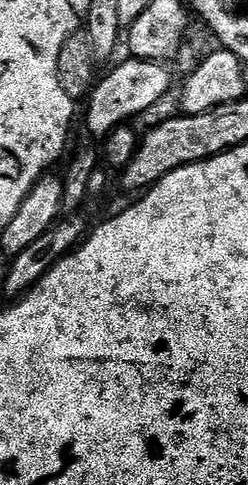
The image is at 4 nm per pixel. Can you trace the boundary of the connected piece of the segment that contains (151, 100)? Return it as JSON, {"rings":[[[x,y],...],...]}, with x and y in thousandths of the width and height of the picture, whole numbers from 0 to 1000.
{"rings":[[[512,124],[468,136],[419,163],[391,167],[351,196],[355,268],[391,289],[415,289],[476,260],[504,258],[544,235],[581,235],[629,219],[677,194],[694,177],[694,153],[673,134],[593,124]]]}

